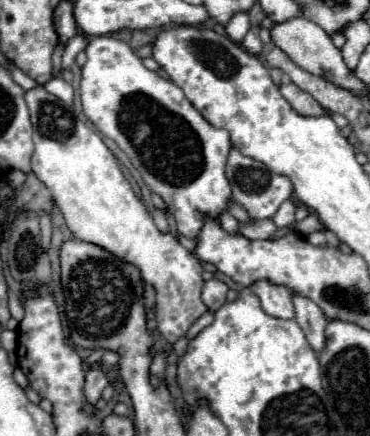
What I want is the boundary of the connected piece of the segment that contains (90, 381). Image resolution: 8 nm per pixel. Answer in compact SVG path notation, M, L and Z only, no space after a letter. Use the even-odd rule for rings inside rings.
M88 369L86 383L84 383L86 399L90 399L90 403L96 403L100 399L100 395L102 395L106 385L108 385L108 379L106 379L102 369Z

